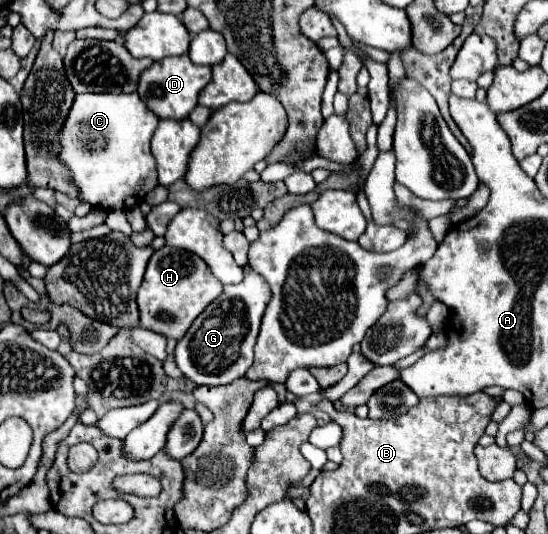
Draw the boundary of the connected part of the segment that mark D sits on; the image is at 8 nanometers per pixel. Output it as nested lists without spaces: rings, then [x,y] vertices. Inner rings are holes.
[[[189,55],[183,57],[167,57],[161,61],[155,61],[147,71],[139,75],[139,97],[155,111],[159,119],[187,119],[187,115],[197,105],[197,97],[203,91],[203,87],[211,81],[211,67],[195,65]]]

